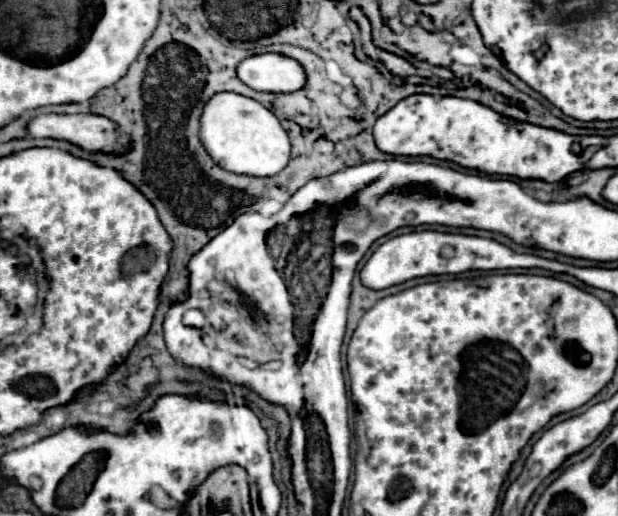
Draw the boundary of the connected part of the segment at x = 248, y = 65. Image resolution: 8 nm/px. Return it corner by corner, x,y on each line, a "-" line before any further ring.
260,54
242,60
238,76
246,86
262,92
294,92
306,82
302,66
280,54

